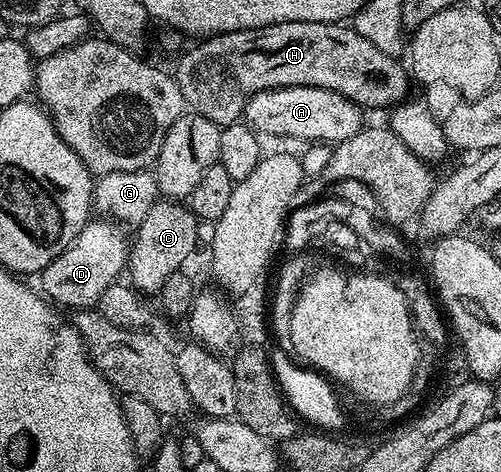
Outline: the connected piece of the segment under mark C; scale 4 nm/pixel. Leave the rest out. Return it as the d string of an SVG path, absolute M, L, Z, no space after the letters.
M160 199L154 207L150 207L150 215L146 215L138 227L140 238L134 241L130 249L130 281L141 294L159 294L170 275L185 268L184 260L196 249L196 225L196 214L179 200Z

